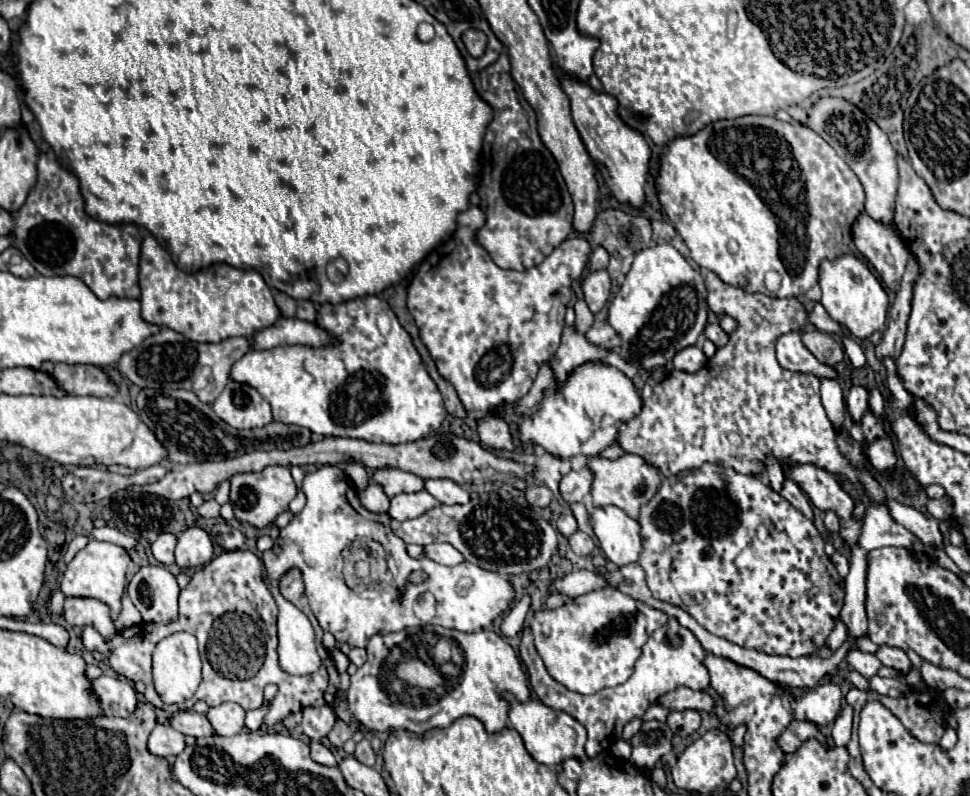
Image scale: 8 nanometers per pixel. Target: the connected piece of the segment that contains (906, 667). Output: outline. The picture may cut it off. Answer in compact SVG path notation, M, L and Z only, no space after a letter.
M879 647L877 651L877 657L879 661L885 665L885 667L891 667L891 669L897 669L901 673L909 673L913 669L913 663L909 661L909 657L905 655L905 651L897 649L897 647Z

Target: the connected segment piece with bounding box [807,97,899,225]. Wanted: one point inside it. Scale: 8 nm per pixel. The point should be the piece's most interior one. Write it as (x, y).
(856, 138)

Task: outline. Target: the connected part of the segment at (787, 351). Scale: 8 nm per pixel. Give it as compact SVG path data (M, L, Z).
M785 333L777 339L775 345L777 361L783 369L799 371L799 373L813 373L817 377L835 377L837 373L833 367L819 363L809 349L801 343L801 333Z

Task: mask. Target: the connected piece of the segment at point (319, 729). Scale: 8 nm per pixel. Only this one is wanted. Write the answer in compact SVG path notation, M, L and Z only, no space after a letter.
M329 705L325 707L305 707L303 709L303 733L311 739L311 741L321 741L327 737L327 733L333 729L335 725L335 715L331 711Z

